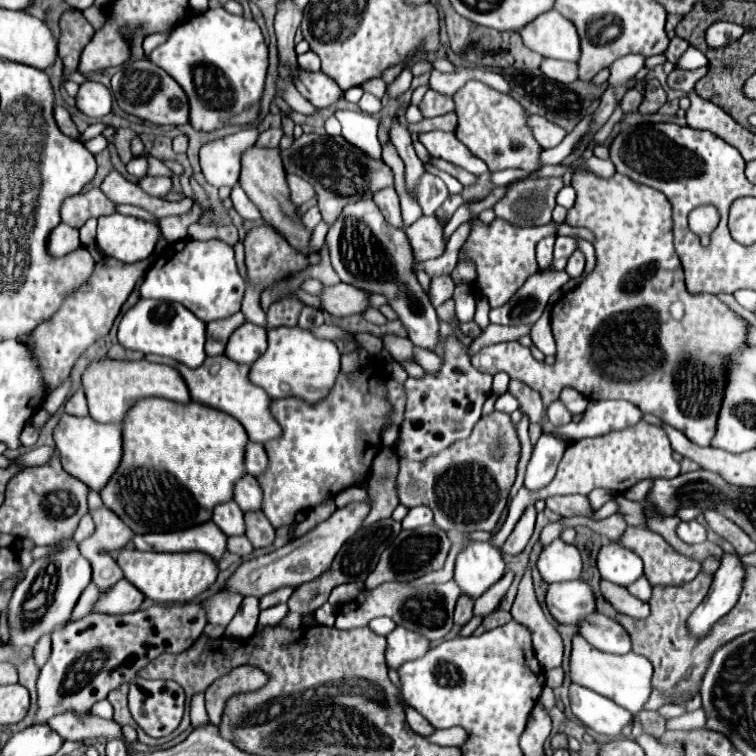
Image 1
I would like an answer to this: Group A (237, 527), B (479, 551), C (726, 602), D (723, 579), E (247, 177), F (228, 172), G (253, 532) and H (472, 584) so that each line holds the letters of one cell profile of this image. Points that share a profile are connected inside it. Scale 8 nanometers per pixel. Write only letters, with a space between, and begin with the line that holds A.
A
B H
C D
E
F
G

